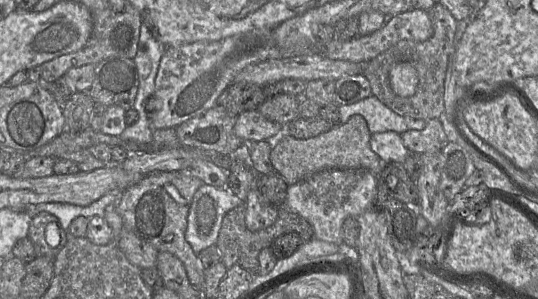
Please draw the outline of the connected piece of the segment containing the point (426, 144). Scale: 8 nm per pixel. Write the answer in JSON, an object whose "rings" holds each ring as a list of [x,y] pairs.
{"rings":[[[439,119],[427,120],[423,130],[408,130],[400,135],[405,147],[410,152],[417,154],[442,149],[449,141],[449,137]]]}

